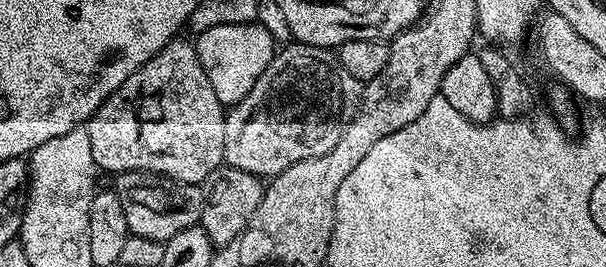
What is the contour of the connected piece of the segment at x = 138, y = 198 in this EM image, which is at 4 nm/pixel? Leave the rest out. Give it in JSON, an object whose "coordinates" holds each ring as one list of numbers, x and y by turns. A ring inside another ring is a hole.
{"coordinates":[[121,171,114,176,113,190,125,209,128,232,137,237,149,237,165,241,181,229,198,224,203,204,203,188,197,183,168,182,167,187,154,187,152,175,147,171]]}

